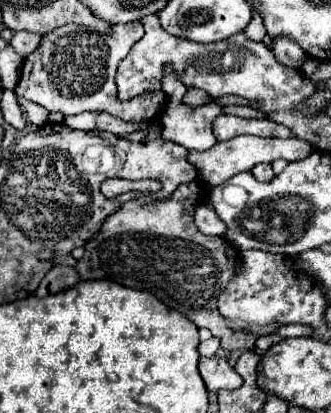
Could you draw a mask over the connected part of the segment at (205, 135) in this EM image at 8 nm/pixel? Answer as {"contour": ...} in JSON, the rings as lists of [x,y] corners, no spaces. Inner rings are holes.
{"contour":[[[181,103],[169,115],[163,115],[161,137],[175,141],[189,151],[205,151],[217,143],[211,131],[211,123],[221,113],[223,109],[217,109],[215,103],[197,109],[189,109],[185,103]]]}

